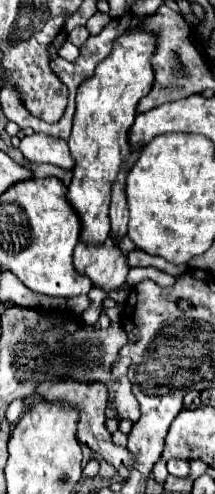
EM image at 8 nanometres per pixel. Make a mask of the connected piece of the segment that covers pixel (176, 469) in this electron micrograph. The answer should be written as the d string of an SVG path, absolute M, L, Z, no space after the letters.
M169 460L167 470L173 476L187 476L189 474L189 462L187 460Z

